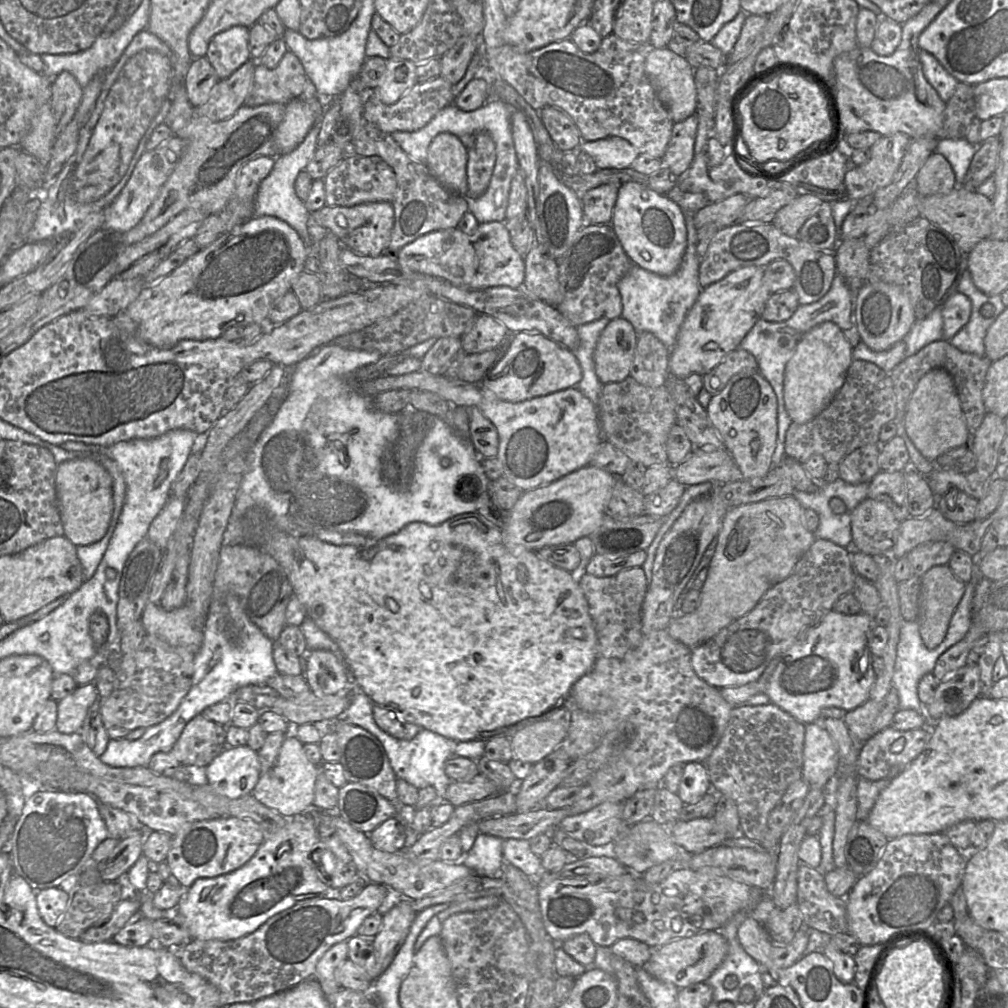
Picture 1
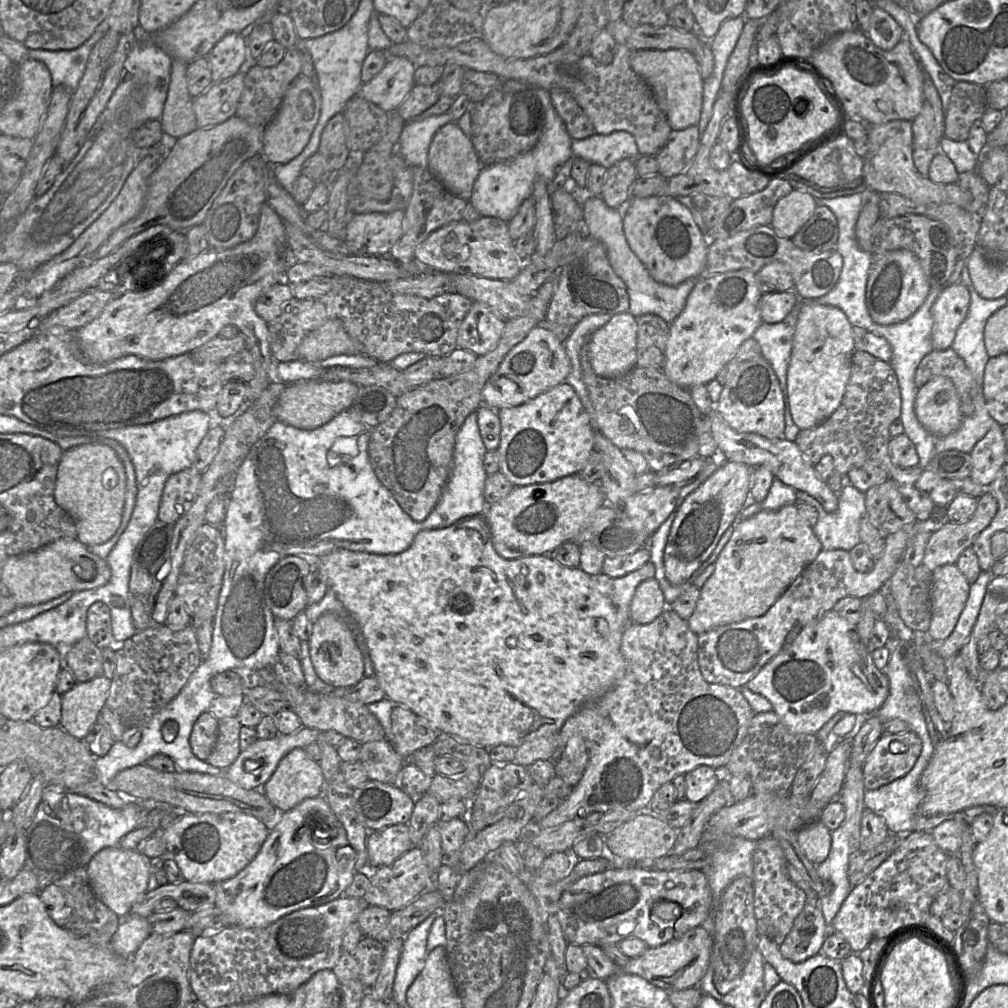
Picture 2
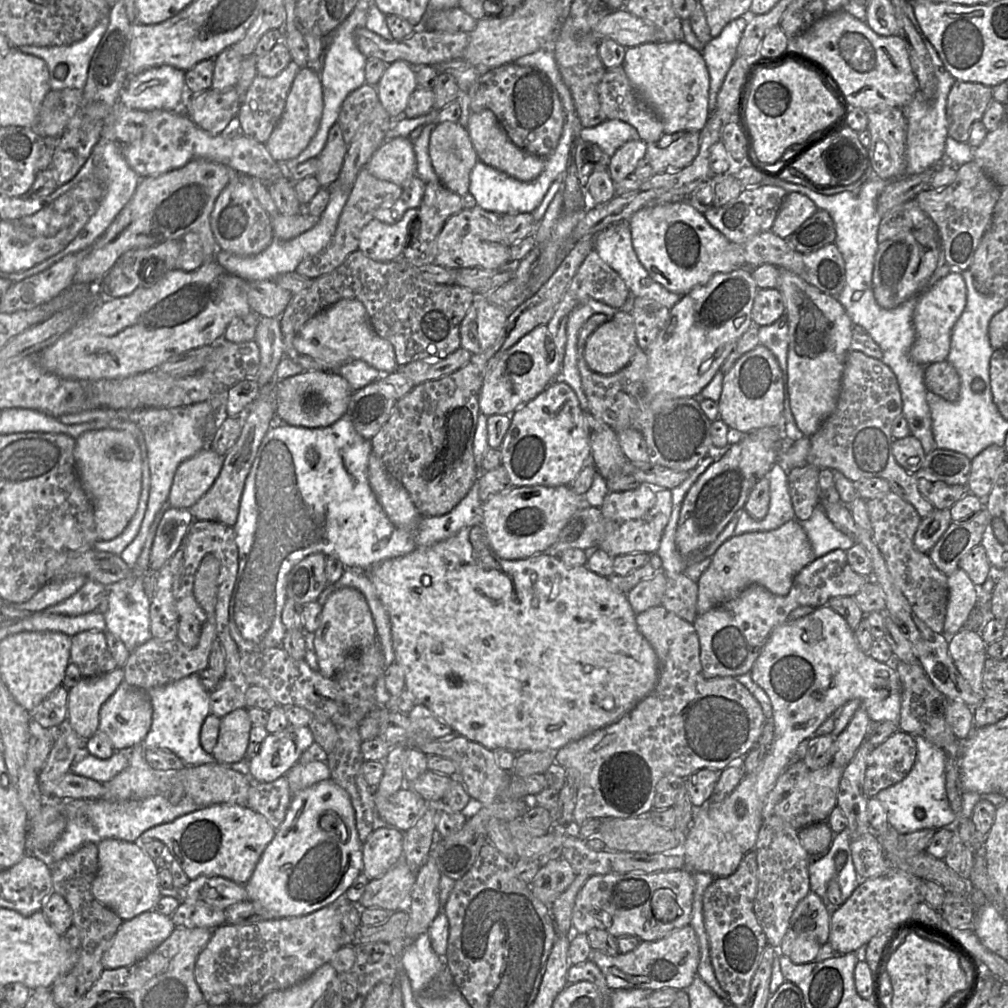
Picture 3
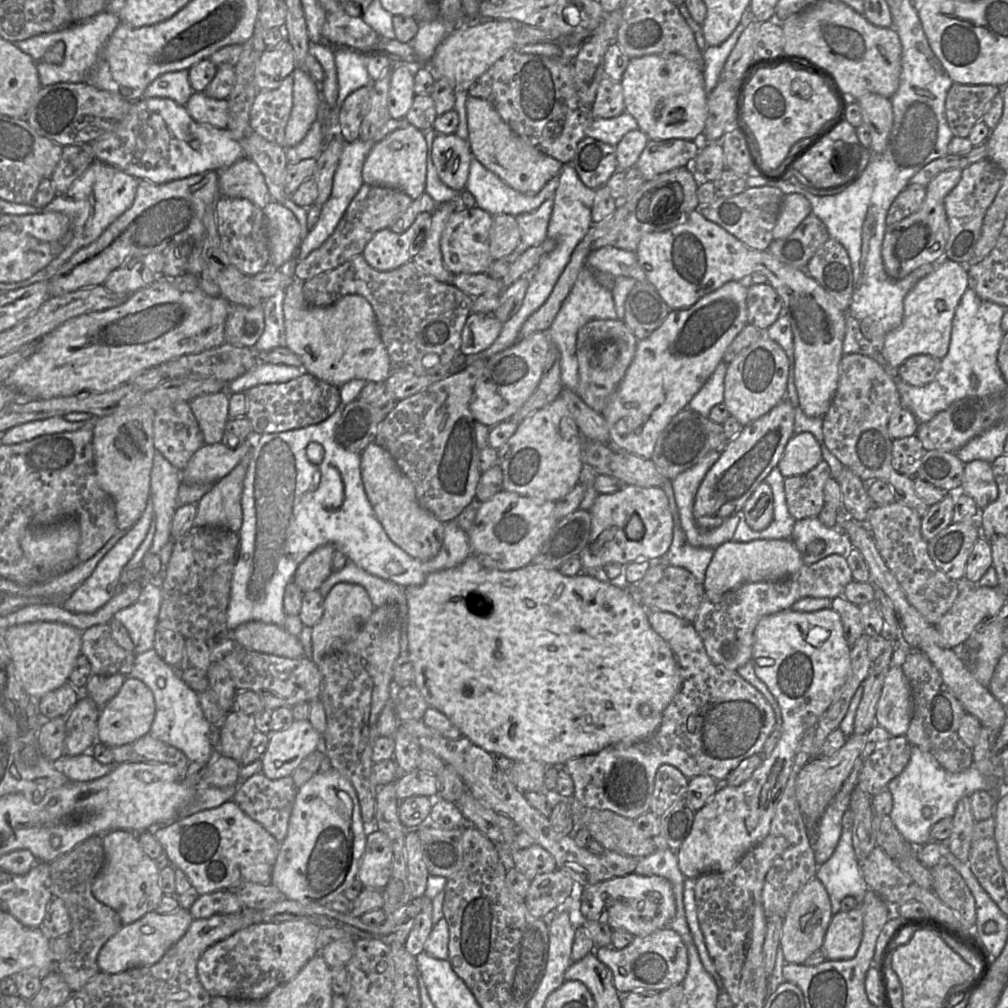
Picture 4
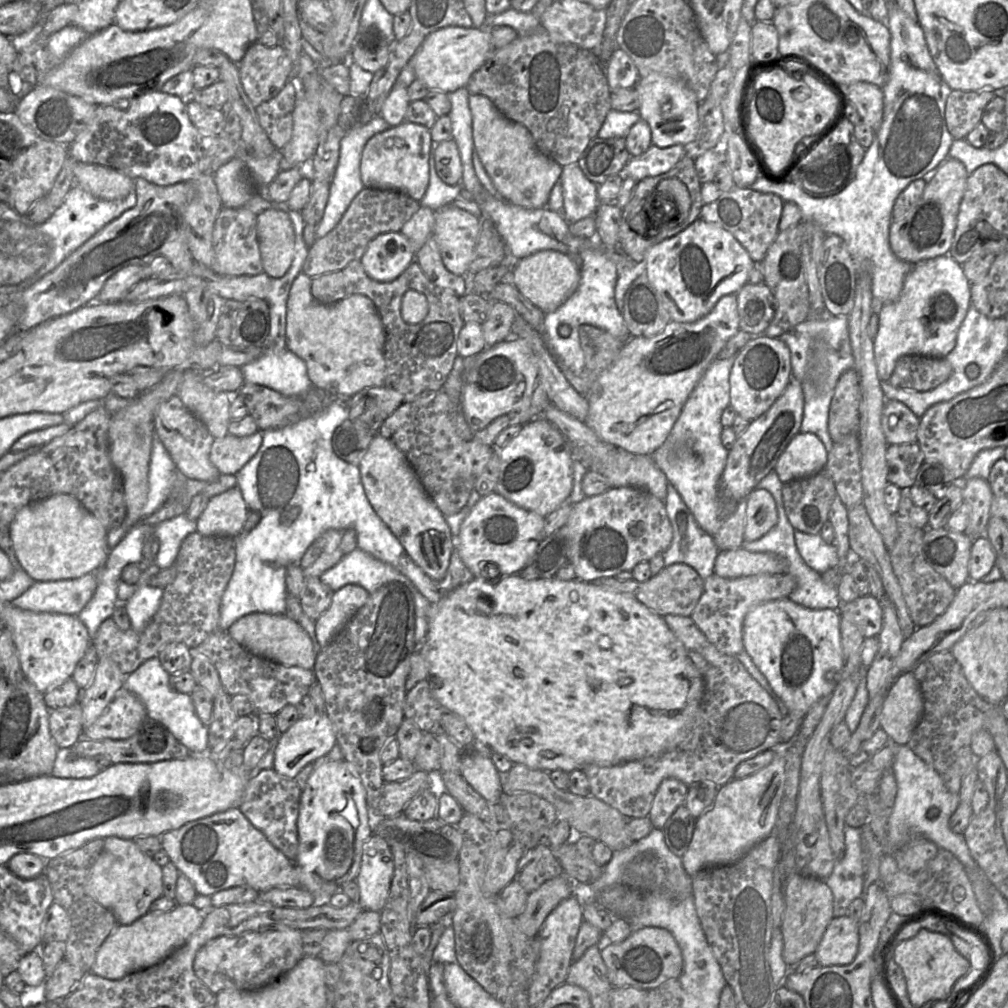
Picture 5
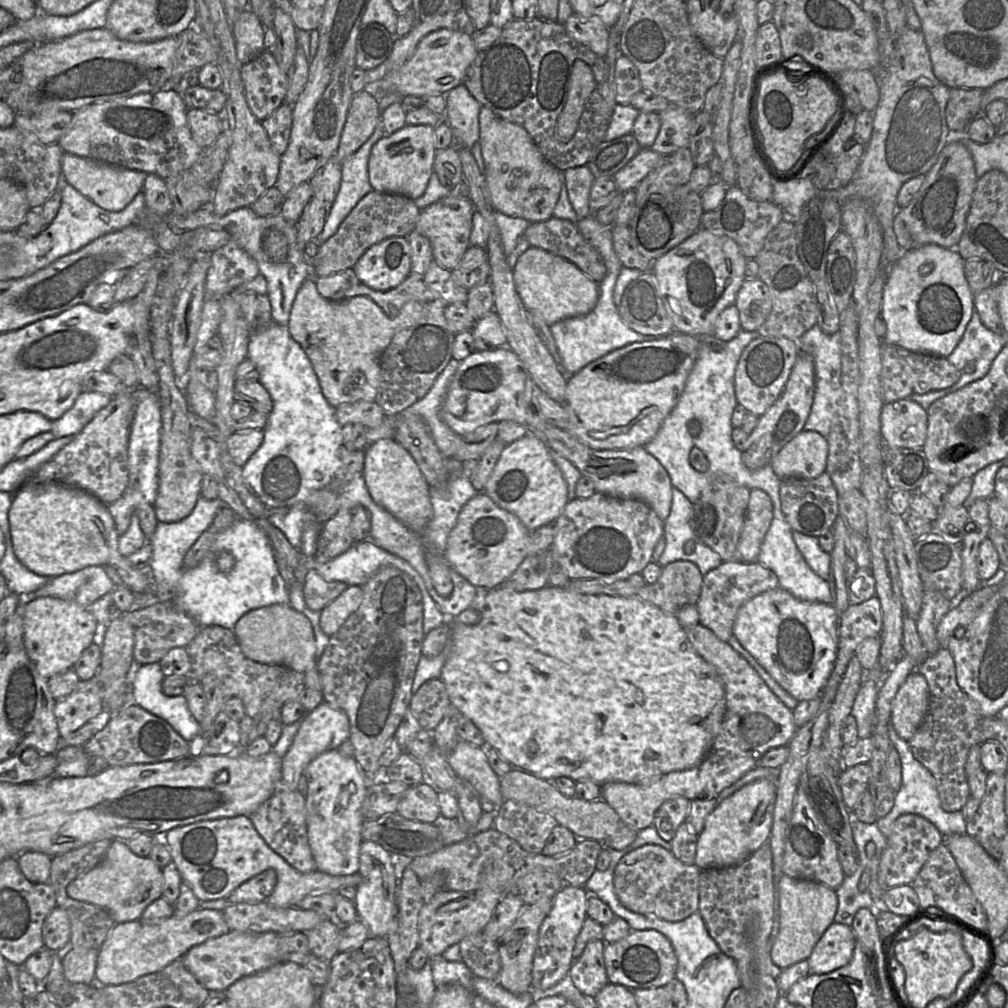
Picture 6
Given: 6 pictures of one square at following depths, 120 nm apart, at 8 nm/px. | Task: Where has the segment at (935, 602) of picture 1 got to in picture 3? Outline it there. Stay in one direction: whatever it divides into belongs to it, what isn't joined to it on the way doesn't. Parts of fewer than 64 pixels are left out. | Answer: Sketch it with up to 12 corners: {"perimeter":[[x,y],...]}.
{"perimeter":[[958,569],[948,576],[943,634],[952,638],[966,624],[978,587]]}

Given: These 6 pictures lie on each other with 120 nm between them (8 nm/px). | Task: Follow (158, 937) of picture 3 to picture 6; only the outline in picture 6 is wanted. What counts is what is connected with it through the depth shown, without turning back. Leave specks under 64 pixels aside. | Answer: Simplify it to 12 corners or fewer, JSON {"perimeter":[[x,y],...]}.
{"perimeter":[[197,908],[116,923],[99,948],[98,985],[157,972],[230,931]]}

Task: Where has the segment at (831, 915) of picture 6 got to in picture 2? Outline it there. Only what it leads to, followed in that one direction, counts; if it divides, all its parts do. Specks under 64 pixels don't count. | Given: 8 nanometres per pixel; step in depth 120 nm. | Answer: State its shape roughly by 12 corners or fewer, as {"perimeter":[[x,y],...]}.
{"perimeter":[[807,902],[779,946],[792,962],[821,952],[829,932]]}

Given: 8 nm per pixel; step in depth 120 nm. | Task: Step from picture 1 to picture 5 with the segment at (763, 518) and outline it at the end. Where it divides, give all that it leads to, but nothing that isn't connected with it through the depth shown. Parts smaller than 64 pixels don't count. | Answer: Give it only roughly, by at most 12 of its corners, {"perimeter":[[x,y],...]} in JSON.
{"perimeter":[[743,547],[719,551],[714,574],[728,579],[786,572],[787,563]]}

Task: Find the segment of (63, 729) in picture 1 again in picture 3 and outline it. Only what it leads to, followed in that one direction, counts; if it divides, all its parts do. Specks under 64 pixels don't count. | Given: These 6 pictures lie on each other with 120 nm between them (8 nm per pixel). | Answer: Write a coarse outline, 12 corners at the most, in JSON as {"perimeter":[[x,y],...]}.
{"perimeter":[[123,668],[82,678],[69,689],[67,721],[88,740]]}

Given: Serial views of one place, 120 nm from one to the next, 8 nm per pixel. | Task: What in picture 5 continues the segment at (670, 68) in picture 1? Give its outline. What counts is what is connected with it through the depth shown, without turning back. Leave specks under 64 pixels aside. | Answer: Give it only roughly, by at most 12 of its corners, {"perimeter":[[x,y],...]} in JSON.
{"perimeter":[[651,73],[634,86],[659,148],[691,148],[698,101],[686,83]]}

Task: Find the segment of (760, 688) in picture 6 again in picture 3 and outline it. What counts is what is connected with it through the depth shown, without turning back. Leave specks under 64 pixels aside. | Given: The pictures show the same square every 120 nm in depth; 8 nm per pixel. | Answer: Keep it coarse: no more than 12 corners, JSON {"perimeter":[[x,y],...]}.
{"perimeter":[[637,614],[655,688],[557,750],[572,821],[649,813],[657,783],[741,761],[767,721],[699,638]]}

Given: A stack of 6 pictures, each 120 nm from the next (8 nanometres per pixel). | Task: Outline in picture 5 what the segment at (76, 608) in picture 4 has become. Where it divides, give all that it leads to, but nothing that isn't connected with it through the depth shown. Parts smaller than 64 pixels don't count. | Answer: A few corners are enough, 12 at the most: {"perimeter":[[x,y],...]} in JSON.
{"perimeter":[[97,578],[93,597],[77,615],[90,644],[102,622],[113,615],[115,589]]}

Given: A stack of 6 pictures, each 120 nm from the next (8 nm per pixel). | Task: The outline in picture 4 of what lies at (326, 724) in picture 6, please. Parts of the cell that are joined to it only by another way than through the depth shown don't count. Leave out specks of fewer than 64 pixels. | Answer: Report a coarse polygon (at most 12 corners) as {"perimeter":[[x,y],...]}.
{"perimeter":[[309,719],[271,731],[261,757],[269,779],[289,776],[322,736]]}

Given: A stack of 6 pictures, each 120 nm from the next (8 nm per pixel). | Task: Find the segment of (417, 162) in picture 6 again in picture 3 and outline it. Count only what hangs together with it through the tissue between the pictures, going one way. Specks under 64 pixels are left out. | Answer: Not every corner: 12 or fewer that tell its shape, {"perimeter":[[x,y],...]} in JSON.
{"perimeter":[[385,140],[366,164],[405,186],[416,174],[413,142]]}

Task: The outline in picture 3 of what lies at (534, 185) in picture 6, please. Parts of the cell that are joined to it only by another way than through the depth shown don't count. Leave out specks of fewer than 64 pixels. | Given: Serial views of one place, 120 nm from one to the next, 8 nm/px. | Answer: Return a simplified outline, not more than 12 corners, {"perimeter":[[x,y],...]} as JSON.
{"perimeter":[[491,110],[471,113],[467,130],[478,160],[522,182],[544,157],[513,144]]}

